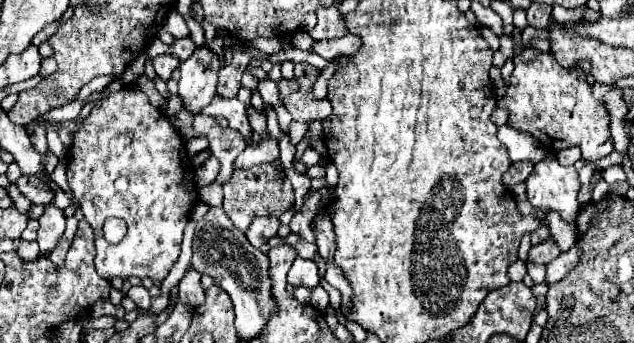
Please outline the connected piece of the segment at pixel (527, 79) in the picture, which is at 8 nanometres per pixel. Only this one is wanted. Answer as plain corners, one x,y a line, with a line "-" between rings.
525,48
513,58
515,70
503,98
497,106
507,110
509,126
519,132
529,132
547,150
549,142
553,150
563,150
569,146
579,146
583,160
595,164
613,152
613,138
609,130
609,110
597,98
593,98
589,84
585,82
585,72
579,68
563,68
557,64
553,54
545,54
533,48

